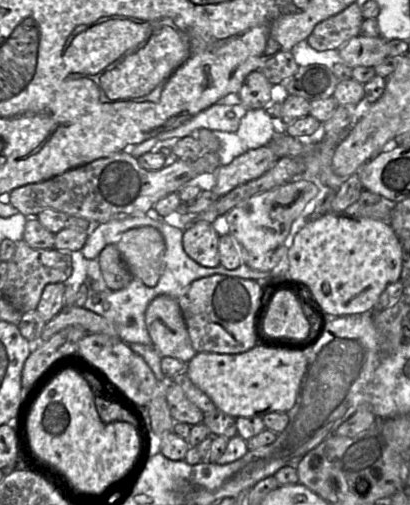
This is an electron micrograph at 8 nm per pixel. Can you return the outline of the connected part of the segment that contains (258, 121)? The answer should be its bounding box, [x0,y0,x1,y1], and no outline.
[213,109,286,165]

